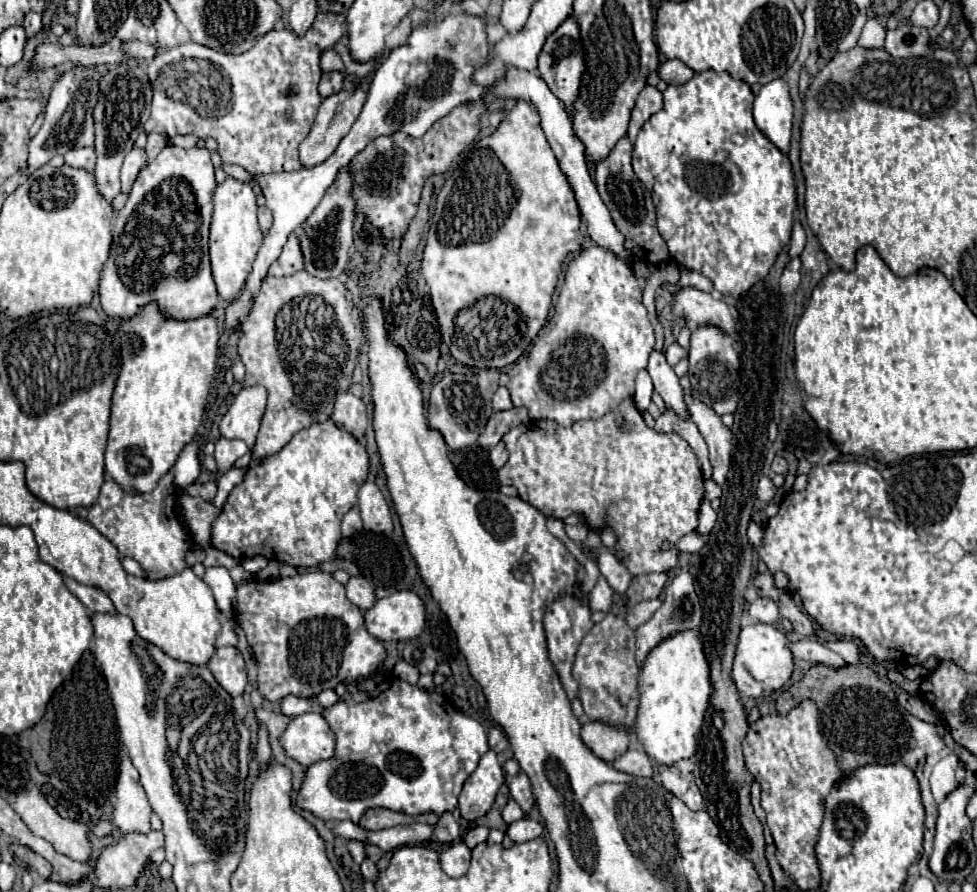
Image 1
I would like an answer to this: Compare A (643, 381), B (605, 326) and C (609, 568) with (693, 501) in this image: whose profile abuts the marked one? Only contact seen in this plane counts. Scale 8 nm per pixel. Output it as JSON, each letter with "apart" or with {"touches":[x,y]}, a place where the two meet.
{"A":{"touches":[635,405]},"B":{"touches":[581,419]},"C":{"touches":[622,563]}}

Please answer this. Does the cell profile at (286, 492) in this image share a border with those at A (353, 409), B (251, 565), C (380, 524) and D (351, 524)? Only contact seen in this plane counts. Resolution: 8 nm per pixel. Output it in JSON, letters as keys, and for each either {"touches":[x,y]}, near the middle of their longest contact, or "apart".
{"A":{"touches":[344,429]},"B":{"touches":[256,555]},"C":{"touches":[358,491]},"D":{"touches":[343,518]}}

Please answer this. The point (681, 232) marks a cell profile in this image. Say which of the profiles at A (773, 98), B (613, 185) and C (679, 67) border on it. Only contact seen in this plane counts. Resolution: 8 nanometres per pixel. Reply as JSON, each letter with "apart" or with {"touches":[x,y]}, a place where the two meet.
{"A":{"touches":[761,131]},"B":{"touches":[652,201]},"C":{"touches":[682,83]}}

